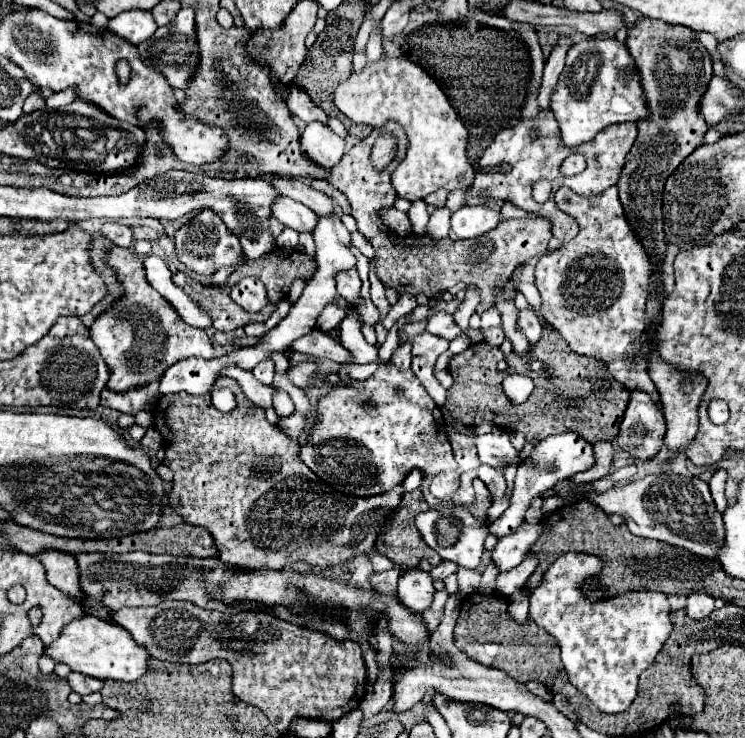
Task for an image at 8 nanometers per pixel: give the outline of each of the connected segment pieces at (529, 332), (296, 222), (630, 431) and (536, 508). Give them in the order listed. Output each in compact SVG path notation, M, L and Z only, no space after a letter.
M531 306L519 312L517 326L519 326L521 332L525 332L529 342L537 342L541 338L541 330L543 328L541 328L541 322L539 322L539 318L537 318L537 314L535 314L535 310Z
M277 196L271 202L271 216L277 218L281 224L297 230L297 232L311 232L317 214L305 208L301 202L291 200L287 196Z
M631 392L629 408L619 426L617 444L633 458L649 462L663 446L665 418L663 412L645 396L645 392Z
M533 498L533 500L531 500L531 506L529 506L527 512L525 512L525 522L537 524L537 520L541 520L541 516L543 516L543 512L541 512L541 504L543 504L541 498Z

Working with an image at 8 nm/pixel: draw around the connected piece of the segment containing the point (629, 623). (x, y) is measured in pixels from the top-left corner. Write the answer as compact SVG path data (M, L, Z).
M569 552L565 556L559 556L549 572L545 574L545 580L541 586L535 588L535 592L529 592L529 618L533 618L539 626L543 626L561 646L561 660L567 670L569 682L583 692L601 712L617 714L625 712L633 698L637 696L637 682L641 670L649 668L665 644L665 638L671 634L671 620L669 620L669 604L667 596L661 592L625 592L621 596L601 600L591 604L579 586L585 578L597 574L601 570L601 562L595 556L581 556L575 552Z

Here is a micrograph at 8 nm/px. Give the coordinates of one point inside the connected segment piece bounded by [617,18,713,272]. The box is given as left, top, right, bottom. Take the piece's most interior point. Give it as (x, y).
(675, 67)

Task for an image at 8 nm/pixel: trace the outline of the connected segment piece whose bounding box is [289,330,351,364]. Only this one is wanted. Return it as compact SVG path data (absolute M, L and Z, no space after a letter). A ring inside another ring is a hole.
M313 330L301 338L297 338L297 342L293 346L289 346L291 352L301 352L307 356L315 356L315 358L329 358L333 362L339 364L349 364L351 356L347 350L343 350L343 346L329 338L327 334L323 334L321 330Z

